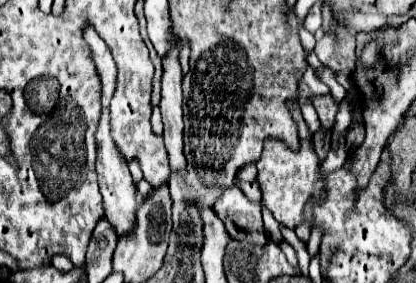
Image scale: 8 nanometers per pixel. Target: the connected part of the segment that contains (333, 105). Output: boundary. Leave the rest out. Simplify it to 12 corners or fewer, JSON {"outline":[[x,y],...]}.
{"outline":[[314,95],[310,103],[318,111],[322,127],[332,129],[340,111],[332,95]]}

